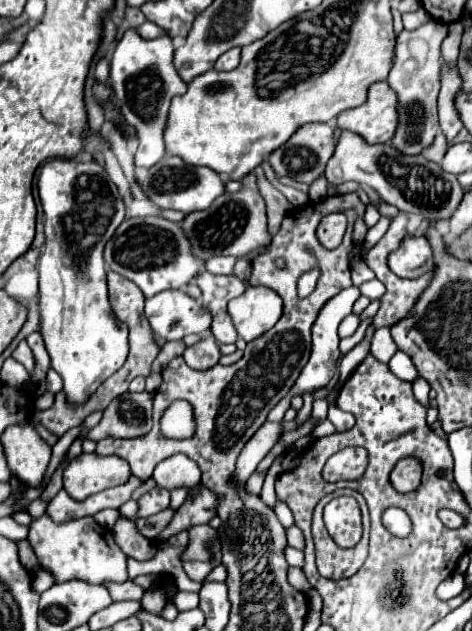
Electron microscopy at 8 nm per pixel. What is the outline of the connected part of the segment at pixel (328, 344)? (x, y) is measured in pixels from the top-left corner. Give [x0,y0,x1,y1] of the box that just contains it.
[267,286,361,422]

